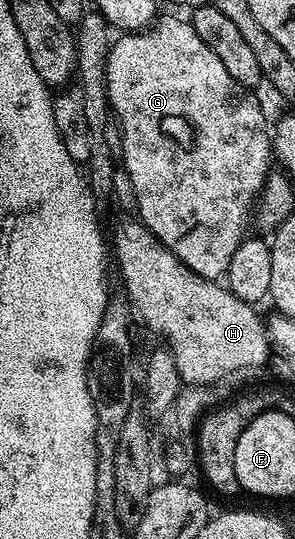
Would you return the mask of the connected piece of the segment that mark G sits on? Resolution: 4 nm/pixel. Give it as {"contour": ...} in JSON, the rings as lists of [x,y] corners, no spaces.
{"contour":[[[159,17],[157,21],[146,27],[141,32],[126,32],[121,35],[122,39],[115,41],[110,48],[110,54],[106,58],[106,100],[109,109],[112,111],[112,118],[116,125],[120,128],[122,133],[122,149],[120,151],[120,157],[122,157],[121,165],[128,172],[128,176],[132,180],[134,185],[134,191],[136,192],[136,200],[138,201],[138,209],[136,211],[137,217],[154,233],[158,239],[166,245],[167,248],[184,263],[193,274],[200,275],[201,278],[207,280],[218,280],[223,277],[228,268],[228,264],[232,260],[232,252],[236,252],[236,248],[244,240],[244,235],[247,233],[246,221],[250,218],[250,209],[255,209],[256,203],[259,201],[259,197],[263,191],[263,186],[266,183],[267,175],[272,170],[272,134],[268,129],[268,122],[266,126],[266,114],[262,111],[262,106],[253,98],[251,91],[245,86],[241,86],[236,80],[232,80],[232,75],[224,69],[224,64],[216,56],[216,52],[212,52],[212,48],[208,48],[208,44],[204,44],[204,40],[200,40],[200,36],[196,36],[196,28],[185,17],[183,18],[162,18]]]}

